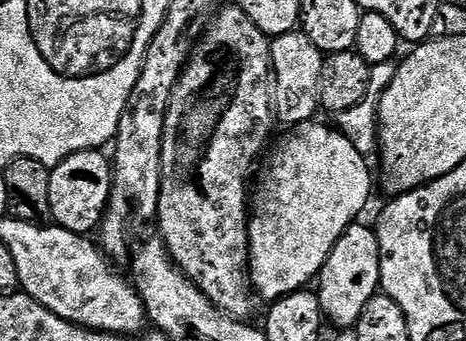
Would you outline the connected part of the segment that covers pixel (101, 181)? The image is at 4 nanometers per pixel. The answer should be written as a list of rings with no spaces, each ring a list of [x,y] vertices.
[[[101,150],[76,152],[63,162],[55,165],[49,174],[51,182],[51,202],[49,214],[52,223],[69,232],[89,234],[100,225],[105,208],[109,205],[109,195],[113,189],[114,165]]]

